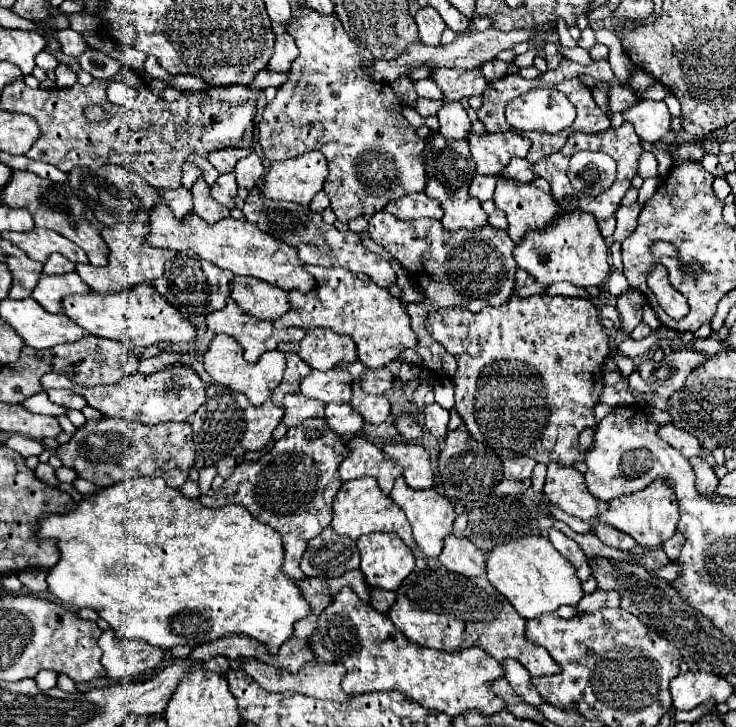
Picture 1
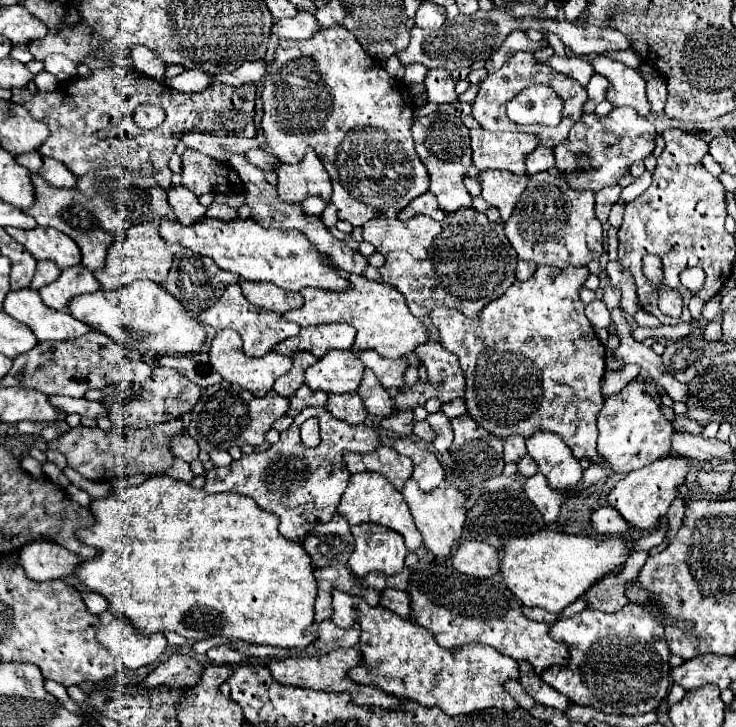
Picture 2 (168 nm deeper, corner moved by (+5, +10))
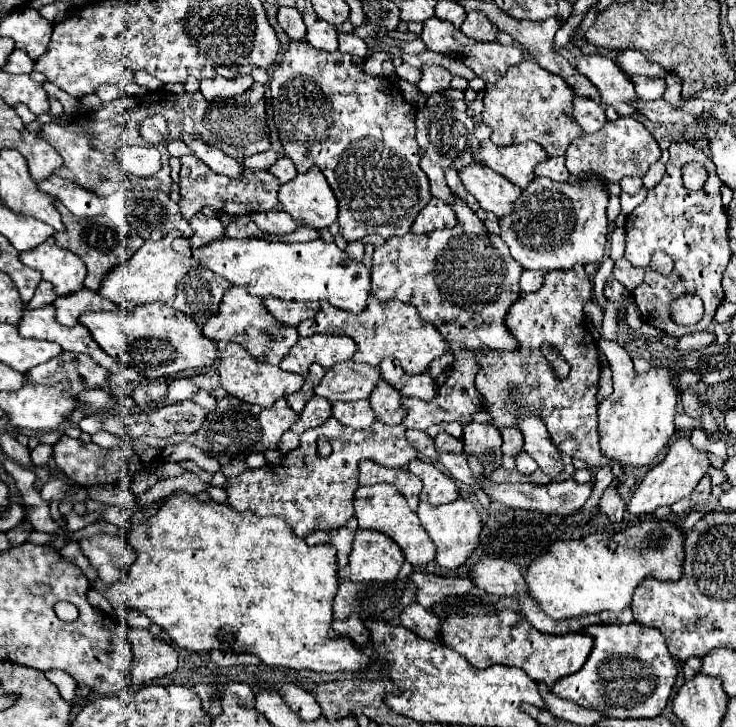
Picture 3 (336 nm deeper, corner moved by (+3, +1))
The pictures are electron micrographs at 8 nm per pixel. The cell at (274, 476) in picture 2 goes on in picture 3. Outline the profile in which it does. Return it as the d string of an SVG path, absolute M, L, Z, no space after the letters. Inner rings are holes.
M329 417L323 425L307 429L301 435L299 447L285 453L281 463L277 463L277 465L265 463L259 469L245 469L241 475L227 479L223 489L227 491L227 505L231 509L253 511L259 517L267 517L267 515L281 517L293 529L293 533L297 537L305 539L313 531L335 531L351 519L351 515L353 515L353 493L357 489L357 465L359 465L359 461L371 459L371 461L385 465L385 467L405 467L415 455L417 455L417 451L405 439L405 427L403 425L391 427L391 425L385 425L381 421L375 421L369 429L355 431L355 429L345 427L345 425L339 425L333 417ZM319 435L325 435L333 447L333 453L329 457L321 457L317 453L315 443L317 443Z

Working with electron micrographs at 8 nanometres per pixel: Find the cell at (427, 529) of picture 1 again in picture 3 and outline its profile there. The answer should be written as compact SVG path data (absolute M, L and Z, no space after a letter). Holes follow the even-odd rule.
M457 499L445 505L431 505L427 501L419 503L419 511L417 511L423 529L429 533L429 539L433 541L437 555L435 561L443 567L443 569L457 569L459 565L465 563L465 559L469 557L469 553L475 549L477 539L479 539L479 531L481 531L481 517L477 513L477 509L473 507L473 503L469 503L467 499Z

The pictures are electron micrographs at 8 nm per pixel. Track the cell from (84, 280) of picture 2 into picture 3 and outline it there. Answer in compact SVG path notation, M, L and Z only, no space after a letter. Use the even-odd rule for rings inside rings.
M83 287L75 293L69 293L67 297L57 297L53 301L55 307L55 319L61 325L73 327L77 325L77 319L83 311L117 311L123 309L123 305L115 305L109 299L103 299L99 293Z

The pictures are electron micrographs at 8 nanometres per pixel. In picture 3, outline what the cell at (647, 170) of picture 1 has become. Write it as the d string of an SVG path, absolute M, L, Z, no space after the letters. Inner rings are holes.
M623 177L621 179L621 189L625 191L625 193L637 193L641 187L643 187L643 179L641 177Z

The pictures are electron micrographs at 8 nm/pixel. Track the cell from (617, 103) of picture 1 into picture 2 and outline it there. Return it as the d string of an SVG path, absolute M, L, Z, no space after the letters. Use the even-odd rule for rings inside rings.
M595 74L595 76L591 78L591 82L587 84L587 96L589 96L589 98L587 98L585 106L583 106L583 112L595 112L597 104L605 100L605 90L607 90L605 78L601 78L599 74Z

